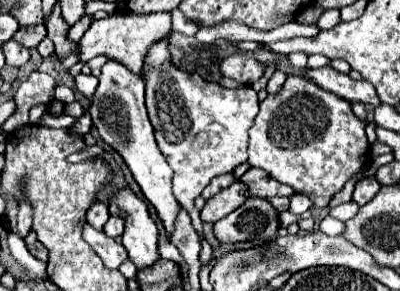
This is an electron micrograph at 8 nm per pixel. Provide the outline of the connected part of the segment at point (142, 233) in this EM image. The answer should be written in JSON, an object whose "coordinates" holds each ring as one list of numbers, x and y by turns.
{"coordinates":[[119,191,109,205,111,215,119,215,125,219,125,231,121,243,125,245,129,259,137,269,149,269,155,261,161,259,157,239,159,229,149,213,145,201,141,201,133,191]]}

